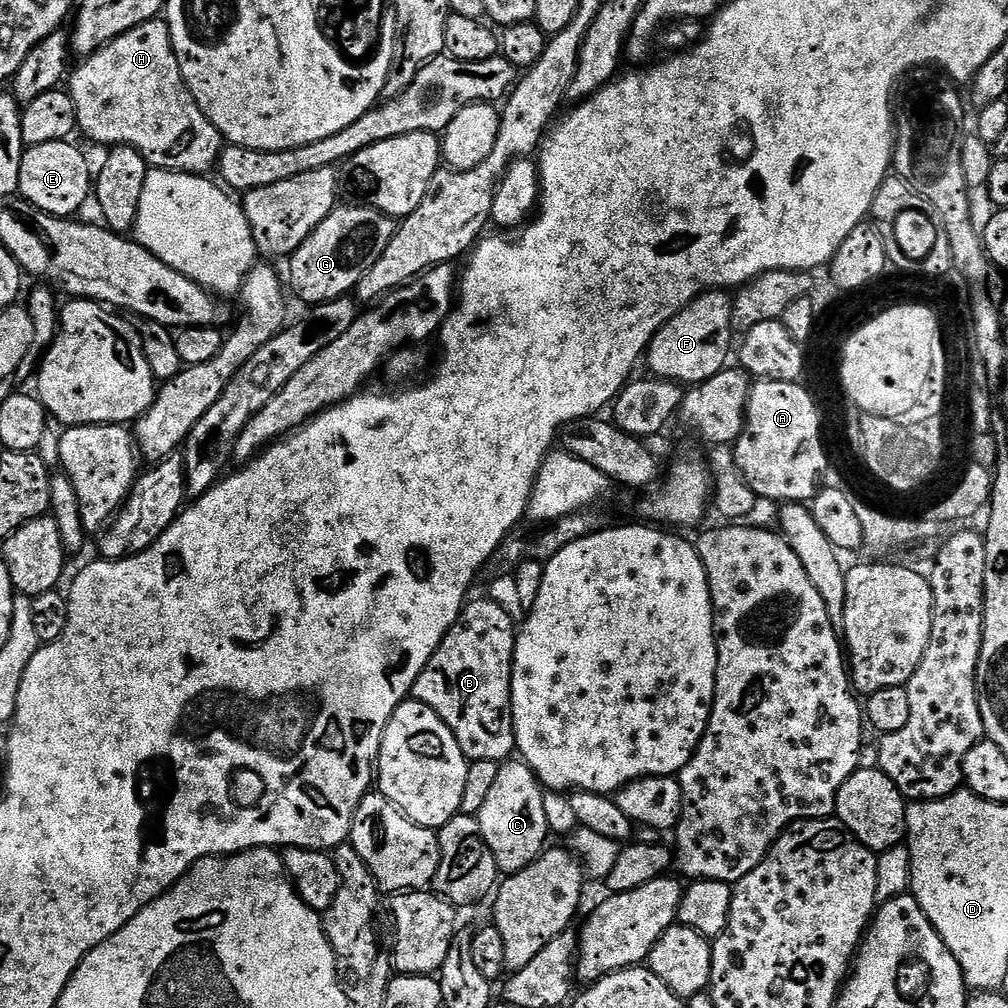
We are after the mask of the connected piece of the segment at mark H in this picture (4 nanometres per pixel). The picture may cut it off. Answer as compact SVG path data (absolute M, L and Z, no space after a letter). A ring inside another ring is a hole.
M163 19L147 20L145 24L140 24L136 28L122 34L118 38L114 38L109 44L98 49L96 53L79 61L80 65L73 67L70 72L70 80L72 76L72 88L70 87L70 95L74 106L76 107L76 123L79 131L85 132L90 139L96 144L108 144L107 146L119 146L128 144L131 148L136 148L148 161L153 168L168 168L171 172L190 172L193 174L208 174L217 167L220 153L222 151L222 137L220 132L209 122L204 116L204 112L196 105L196 99L193 98L188 87L184 85L182 78L182 70L178 58L174 54L174 46L170 38L170 30L167 23Z

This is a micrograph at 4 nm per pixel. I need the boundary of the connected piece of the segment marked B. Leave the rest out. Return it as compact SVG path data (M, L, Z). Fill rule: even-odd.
M491 598L474 600L465 603L460 617L446 638L442 638L422 674L418 674L411 695L440 715L469 761L503 762L516 752L512 725L512 659L518 628L514 617Z

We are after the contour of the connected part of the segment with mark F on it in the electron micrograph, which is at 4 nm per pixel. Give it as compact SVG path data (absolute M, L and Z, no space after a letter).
M709 290L695 296L680 310L673 320L669 320L652 343L648 345L646 364L653 377L661 380L674 380L681 386L699 386L704 381L714 378L729 363L728 351L733 351L731 344L733 297L724 290Z

